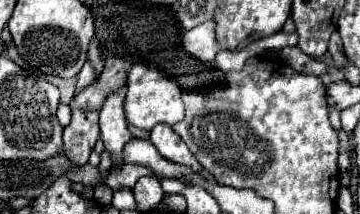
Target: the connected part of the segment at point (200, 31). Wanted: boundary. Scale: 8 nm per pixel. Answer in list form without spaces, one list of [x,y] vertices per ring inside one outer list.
[[[203,22],[189,32],[181,32],[179,40],[183,50],[201,62],[213,62],[215,54],[223,50],[219,42],[215,42],[215,22]]]

